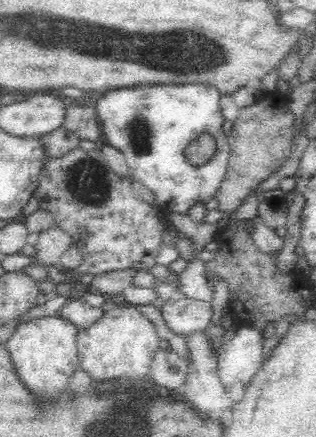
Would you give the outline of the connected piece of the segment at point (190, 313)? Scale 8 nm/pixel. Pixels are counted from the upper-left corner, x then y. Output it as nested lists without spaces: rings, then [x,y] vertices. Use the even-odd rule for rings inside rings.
[[[185,295],[169,298],[161,307],[168,327],[178,334],[205,330],[213,321],[213,306],[209,300]]]

